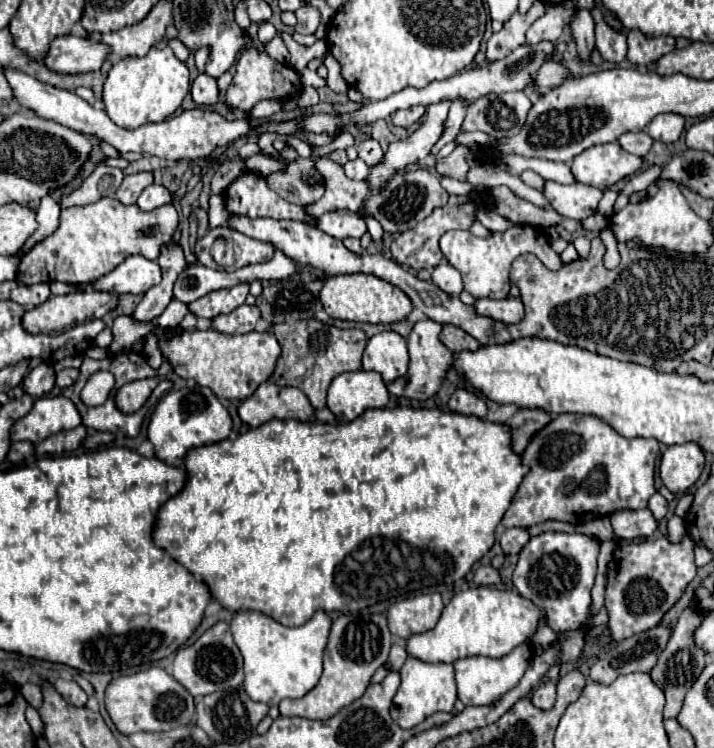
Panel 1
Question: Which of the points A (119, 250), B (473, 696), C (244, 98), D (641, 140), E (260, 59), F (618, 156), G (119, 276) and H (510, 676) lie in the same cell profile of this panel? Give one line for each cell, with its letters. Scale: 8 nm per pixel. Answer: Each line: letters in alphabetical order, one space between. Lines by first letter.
A
B H
C E
D
F
G

